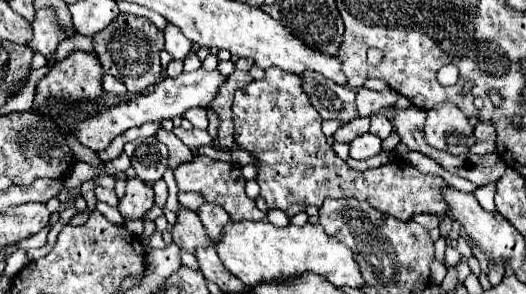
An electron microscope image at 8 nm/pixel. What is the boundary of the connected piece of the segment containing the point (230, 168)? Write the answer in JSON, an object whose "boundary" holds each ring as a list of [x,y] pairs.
{"boundary":[[[195,155],[191,161],[177,167],[177,187],[179,191],[201,193],[207,203],[223,207],[229,213],[231,221],[267,221],[267,215],[259,211],[255,201],[245,195],[245,177],[241,173],[241,165],[237,163],[225,163],[207,155]]]}

